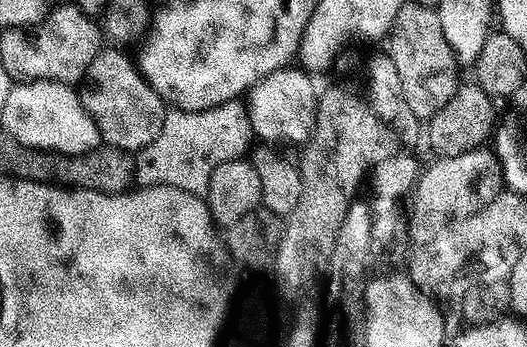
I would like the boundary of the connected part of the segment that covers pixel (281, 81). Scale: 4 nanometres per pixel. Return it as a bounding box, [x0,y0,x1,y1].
[248,65,320,145]

